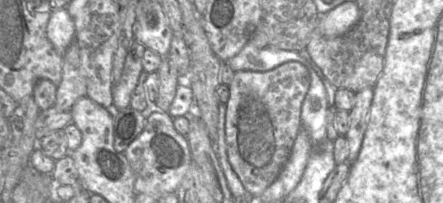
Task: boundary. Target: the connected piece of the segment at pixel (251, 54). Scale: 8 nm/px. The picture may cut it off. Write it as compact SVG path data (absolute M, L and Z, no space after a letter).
M248 42L237 55L224 61L224 63L230 66L234 72L242 70L265 72L289 61L295 61L305 66L302 58L298 54L294 54L294 52L297 51L280 50L271 47L259 49Z

